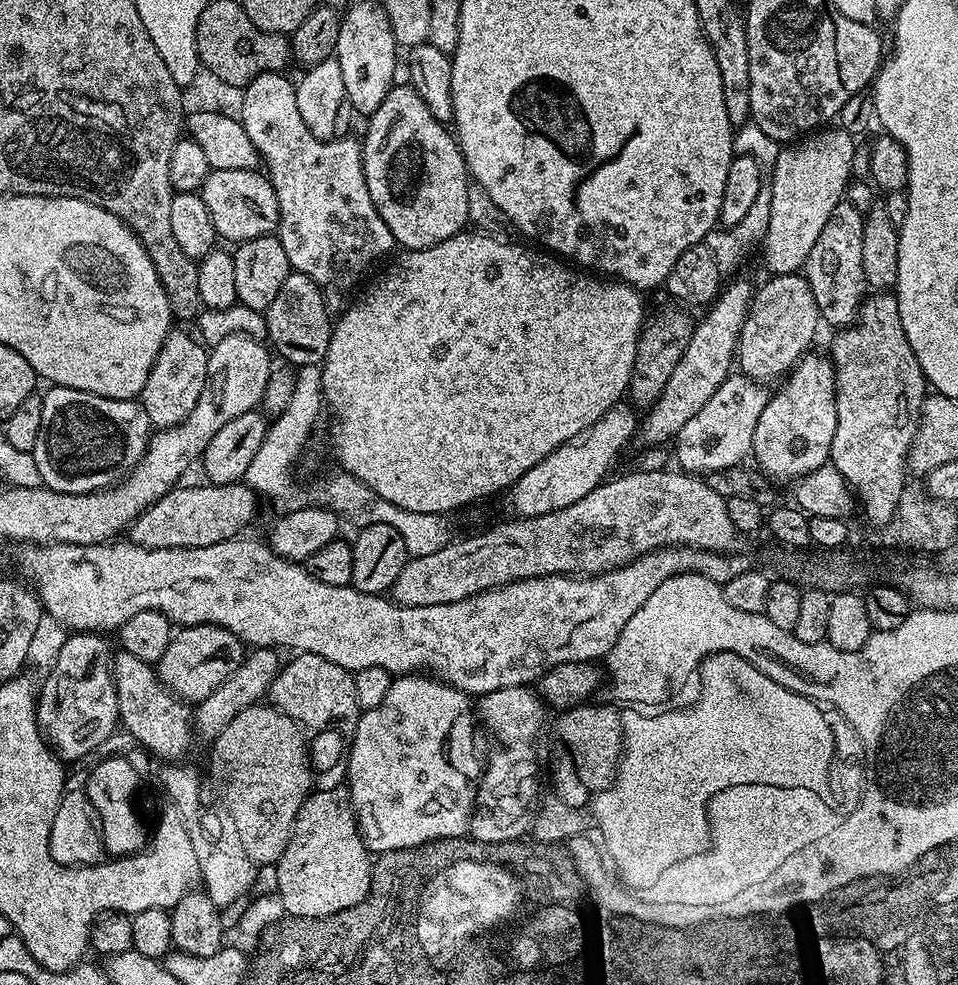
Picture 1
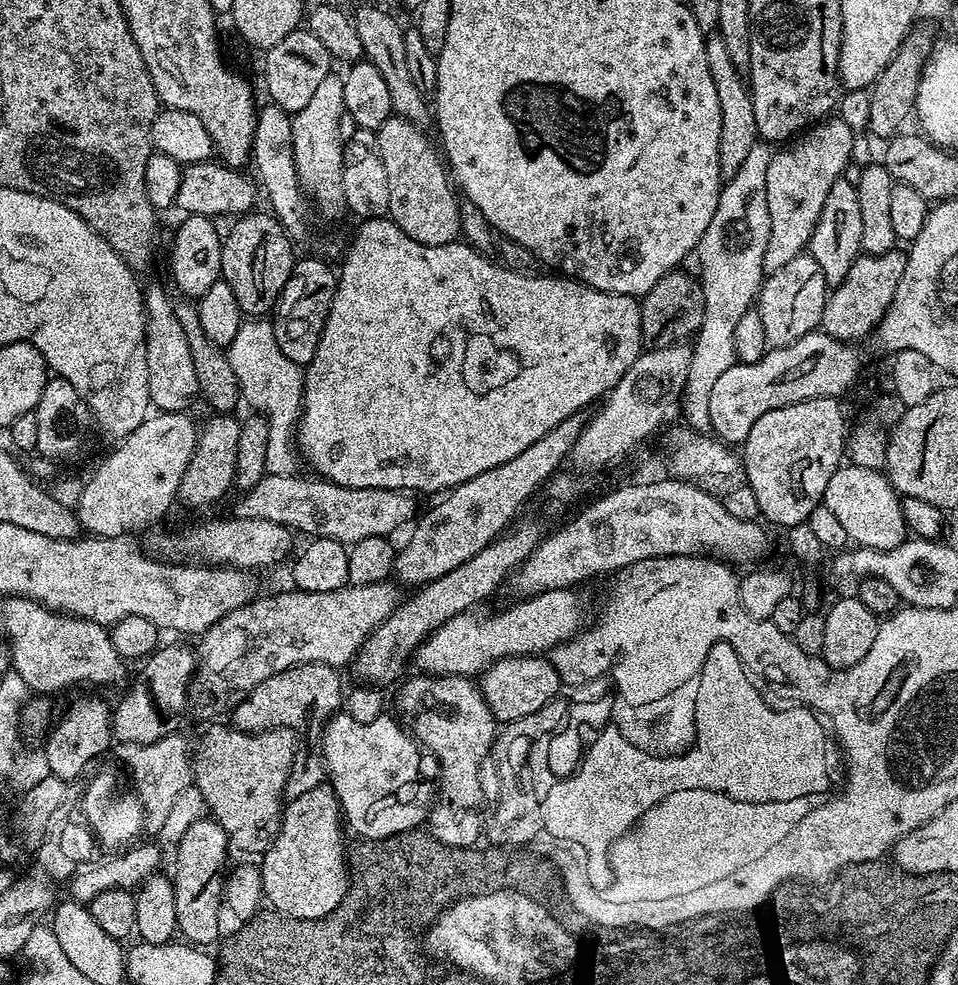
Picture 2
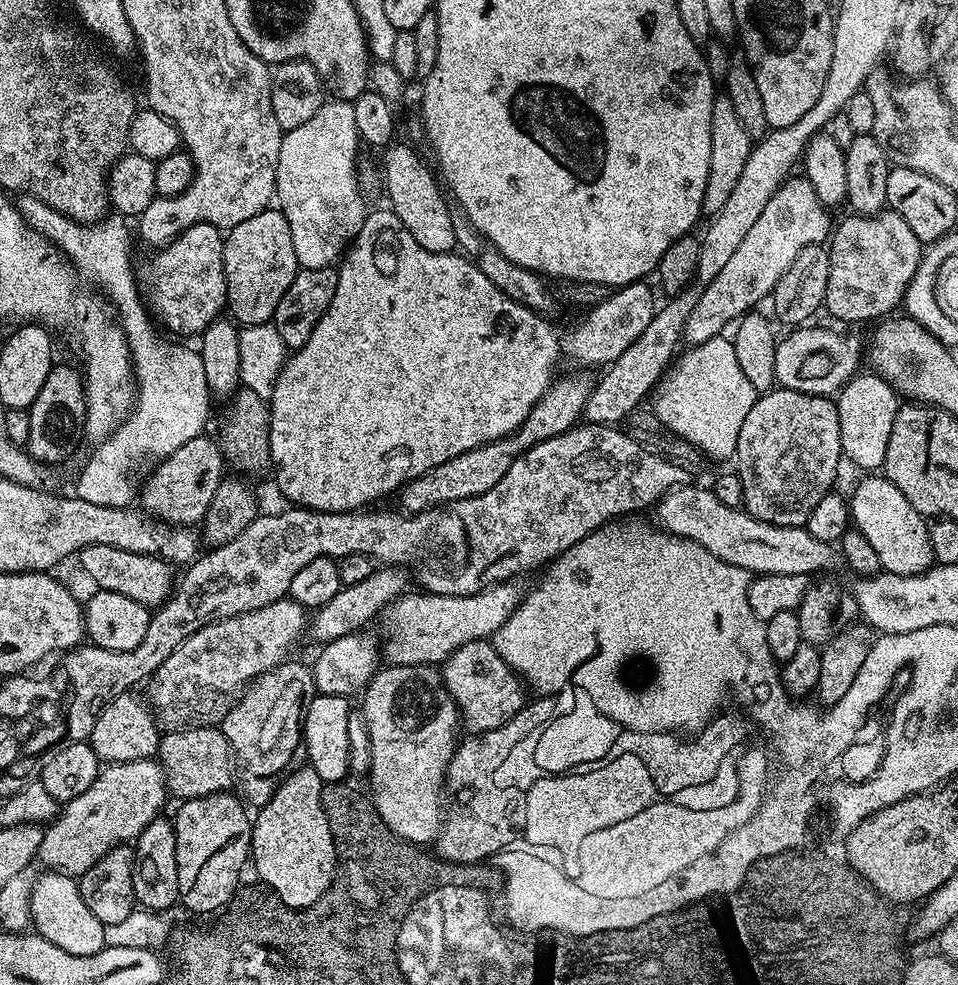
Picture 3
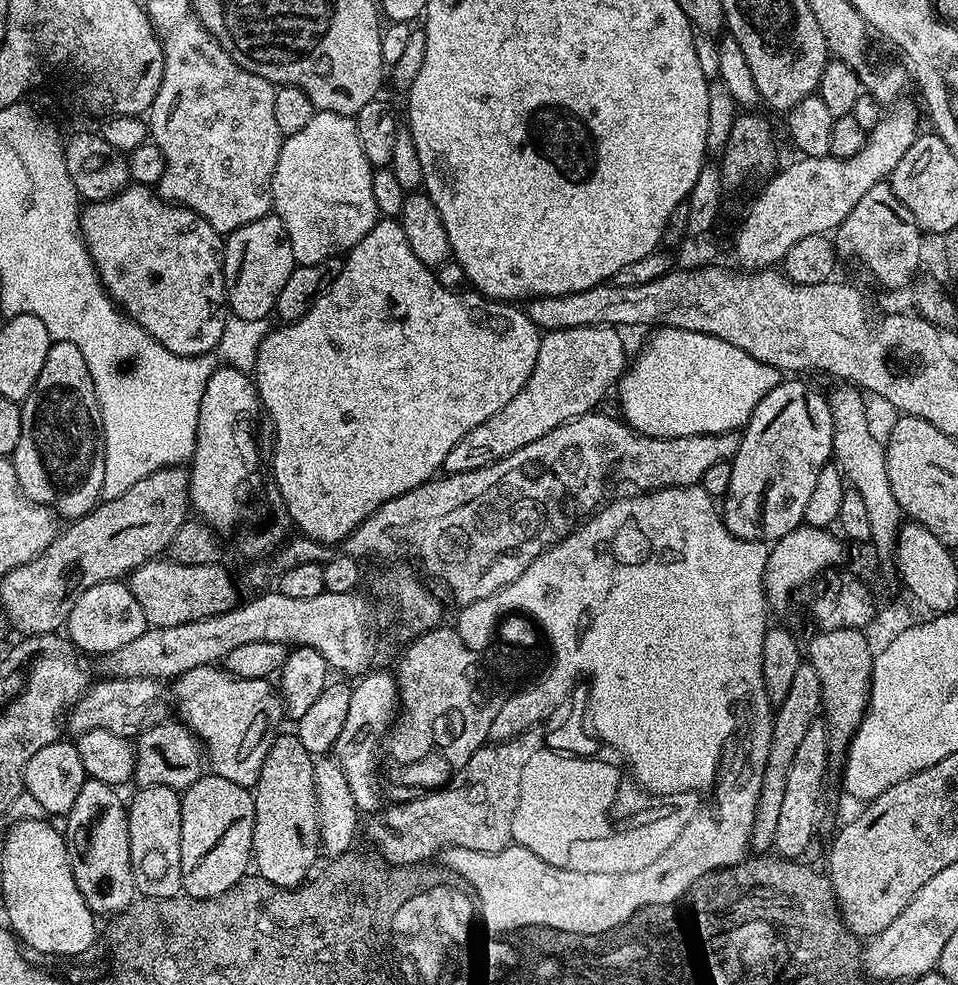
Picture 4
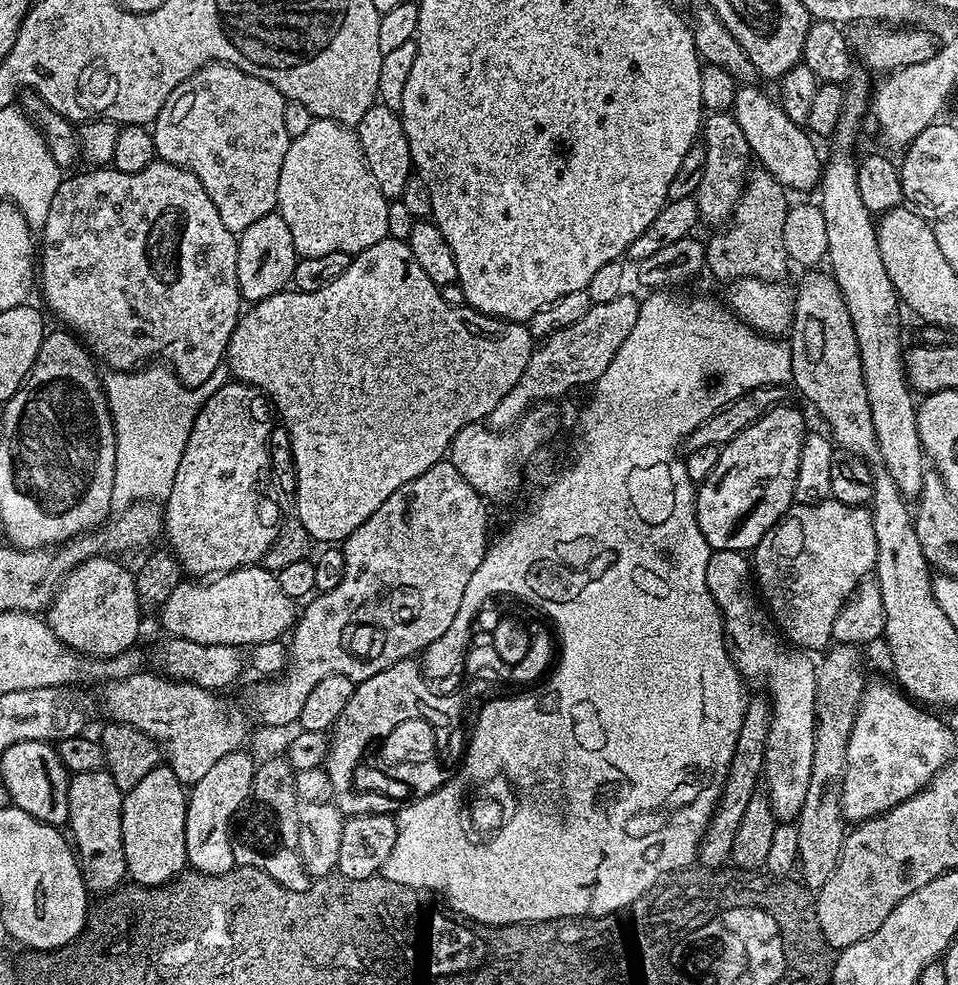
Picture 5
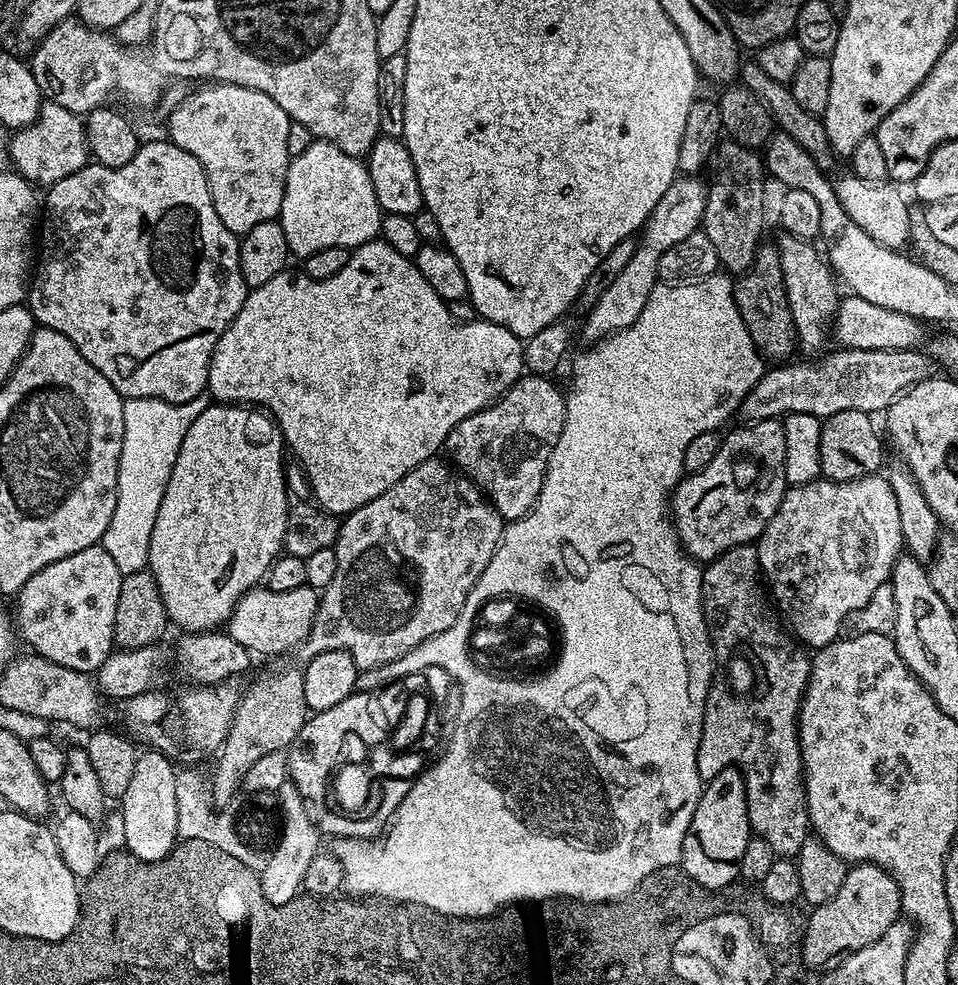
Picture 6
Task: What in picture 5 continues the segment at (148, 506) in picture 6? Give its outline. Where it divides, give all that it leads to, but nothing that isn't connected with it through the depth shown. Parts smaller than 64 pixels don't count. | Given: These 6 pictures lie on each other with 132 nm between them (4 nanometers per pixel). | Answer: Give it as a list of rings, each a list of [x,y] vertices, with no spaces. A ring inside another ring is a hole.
[[[220,365],[197,388],[180,383],[176,373],[167,366],[144,366],[131,372],[109,371],[107,375],[102,380],[104,396],[116,431],[113,509],[140,500],[152,502],[167,497],[174,486],[174,474],[178,474],[178,462],[182,462],[182,450],[186,450],[186,438],[190,438],[198,410],[229,381],[230,373],[225,365]]]

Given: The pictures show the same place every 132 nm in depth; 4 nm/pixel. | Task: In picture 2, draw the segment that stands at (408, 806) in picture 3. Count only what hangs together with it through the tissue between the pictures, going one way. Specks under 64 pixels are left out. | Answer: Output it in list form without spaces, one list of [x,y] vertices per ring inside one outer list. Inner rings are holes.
[[[415,675],[401,686],[394,712],[405,725],[410,726],[411,735],[425,749],[428,747],[440,763],[438,799],[429,811],[426,824],[432,837],[445,846],[471,848],[482,840],[480,767],[484,768],[489,759],[498,733],[498,721],[480,692],[479,683],[469,677]]]

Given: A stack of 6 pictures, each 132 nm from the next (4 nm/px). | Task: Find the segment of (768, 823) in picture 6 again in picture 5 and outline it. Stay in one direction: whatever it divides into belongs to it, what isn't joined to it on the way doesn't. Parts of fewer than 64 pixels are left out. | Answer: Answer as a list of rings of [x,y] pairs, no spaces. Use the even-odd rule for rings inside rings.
[[[734,550],[713,551],[706,568],[706,584],[710,586],[712,597],[724,615],[724,639],[728,642],[728,653],[732,655],[736,668],[749,685],[757,684],[758,687],[765,688],[769,692],[767,695],[772,706],[772,721],[764,755],[763,779],[766,784],[768,780],[766,795],[772,803],[777,821],[795,821],[806,802],[806,792],[810,790],[810,770],[814,766],[816,695],[818,694],[817,661],[805,649],[788,643],[767,607],[757,599],[758,588],[754,583],[754,564],[745,553]]]

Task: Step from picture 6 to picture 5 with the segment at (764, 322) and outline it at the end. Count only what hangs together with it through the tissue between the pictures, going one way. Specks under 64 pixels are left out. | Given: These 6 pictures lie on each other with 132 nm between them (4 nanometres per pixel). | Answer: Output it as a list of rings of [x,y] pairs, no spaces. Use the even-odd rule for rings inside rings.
[[[756,166],[751,169],[748,173],[748,185],[744,188],[744,193],[742,198],[738,202],[738,206],[734,210],[731,220],[728,221],[726,227],[717,236],[707,237],[706,247],[704,250],[704,263],[706,265],[707,271],[713,272],[718,279],[724,280],[723,282],[731,282],[734,280],[774,280],[777,282],[783,281],[785,279],[784,275],[787,274],[788,268],[790,269],[790,261],[788,255],[786,254],[786,237],[783,233],[786,230],[786,214],[788,213],[790,207],[790,199],[788,200],[789,193],[783,188],[781,184],[774,178],[774,174],[770,174],[766,169]]]

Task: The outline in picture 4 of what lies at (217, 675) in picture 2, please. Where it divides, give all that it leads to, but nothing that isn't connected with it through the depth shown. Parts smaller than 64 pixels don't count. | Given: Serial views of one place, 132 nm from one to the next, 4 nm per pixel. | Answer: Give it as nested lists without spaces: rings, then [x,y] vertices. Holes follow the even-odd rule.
[[[121,676],[103,679],[97,679],[71,705],[66,716],[66,728],[72,731],[73,737],[82,735],[86,730],[110,730],[110,734],[135,738],[169,719],[170,692],[167,687],[163,688],[165,685],[161,681]]]

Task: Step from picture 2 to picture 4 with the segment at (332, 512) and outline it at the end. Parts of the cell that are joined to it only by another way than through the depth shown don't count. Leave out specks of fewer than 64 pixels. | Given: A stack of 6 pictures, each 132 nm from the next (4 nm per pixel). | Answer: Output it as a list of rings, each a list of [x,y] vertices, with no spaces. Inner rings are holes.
[[[606,324],[544,332],[534,370],[530,370],[530,378],[522,390],[518,390],[502,410],[463,436],[444,459],[443,471],[454,474],[482,469],[537,441],[560,424],[593,411],[626,371],[624,340],[620,332],[619,327]]]

